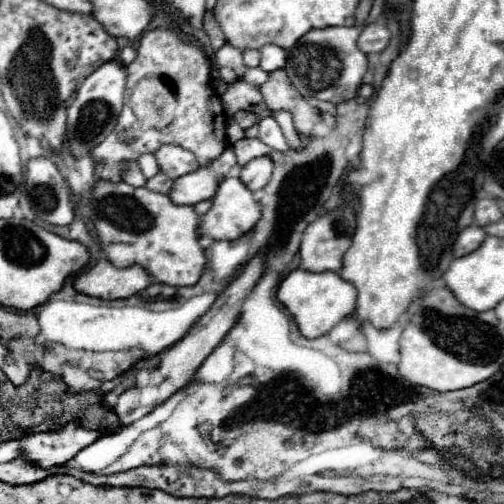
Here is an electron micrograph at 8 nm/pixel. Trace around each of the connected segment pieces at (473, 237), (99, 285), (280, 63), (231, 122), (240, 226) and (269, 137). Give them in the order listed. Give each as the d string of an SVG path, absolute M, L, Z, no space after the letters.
M468 226L460 232L456 244L454 244L454 256L460 258L460 256L466 256L470 252L474 252L484 240L486 240L486 230L480 228L480 226Z
M102 258L94 268L80 274L74 282L74 288L82 294L116 300L116 298L130 298L152 284L150 274L134 264L128 268L116 268L112 262Z
M266 44L260 48L260 68L266 70L266 72L274 72L274 70L280 70L284 68L286 64L286 52L284 48L276 46L276 44Z
M228 116L228 122L226 122L226 136L228 136L228 142L230 142L230 144L238 142L240 138L244 138L244 130L238 126L238 122L234 120L234 116Z
M224 178L222 184L218 186L216 196L212 198L212 208L202 216L200 222L200 234L208 234L214 240L236 240L260 220L262 210L260 204L254 200L252 190L240 180L240 178Z
M274 118L260 120L258 138L274 150L290 150L290 144L286 142L286 138L284 138L284 134L282 134L282 130Z

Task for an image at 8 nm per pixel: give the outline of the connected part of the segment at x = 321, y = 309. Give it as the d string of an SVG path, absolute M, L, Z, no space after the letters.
M296 268L280 282L276 290L276 298L292 314L302 336L318 338L318 336L324 336L330 328L334 328L338 322L342 322L346 316L354 312L356 288L350 282L342 280L336 272L314 274L314 272L304 272L302 268Z

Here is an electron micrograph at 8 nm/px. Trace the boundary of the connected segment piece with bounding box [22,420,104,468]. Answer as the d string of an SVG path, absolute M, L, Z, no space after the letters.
M80 420L68 422L62 430L30 434L24 438L24 456L36 466L52 468L68 462L76 456L78 450L90 446L98 438L102 438L102 430L90 430L80 424Z

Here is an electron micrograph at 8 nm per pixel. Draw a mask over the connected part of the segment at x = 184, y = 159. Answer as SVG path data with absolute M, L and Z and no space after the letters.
M176 146L160 148L160 152L156 152L156 160L160 164L160 170L166 172L170 178L180 178L198 168L198 162L192 152Z

